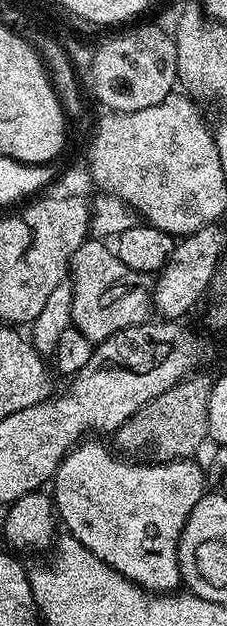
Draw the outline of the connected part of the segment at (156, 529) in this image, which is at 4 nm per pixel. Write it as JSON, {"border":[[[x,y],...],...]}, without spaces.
{"border":[[[88,437],[78,443],[63,458],[53,480],[53,502],[62,526],[63,523],[67,526],[66,534],[81,541],[81,545],[85,545],[89,553],[101,557],[105,565],[117,569],[117,573],[121,573],[138,587],[156,593],[174,592],[181,583],[179,538],[194,505],[205,494],[202,469],[195,464],[194,458],[174,459],[171,463],[128,461],[118,454],[111,455],[112,448],[107,448],[97,440],[98,438]]]}

